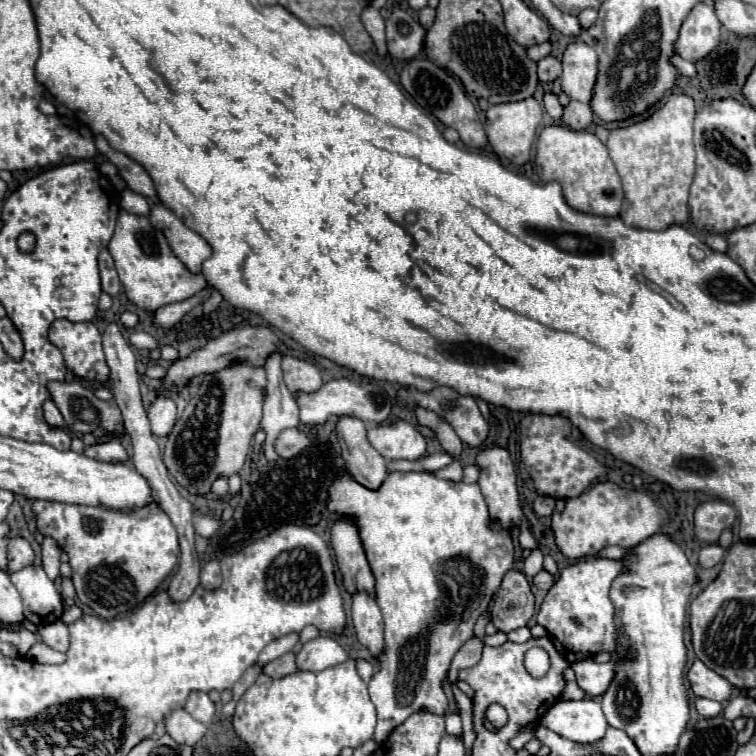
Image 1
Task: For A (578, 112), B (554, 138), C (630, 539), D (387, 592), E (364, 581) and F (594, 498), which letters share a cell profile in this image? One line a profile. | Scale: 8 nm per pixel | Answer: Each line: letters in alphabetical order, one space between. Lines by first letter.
A
B
C F
D
E

